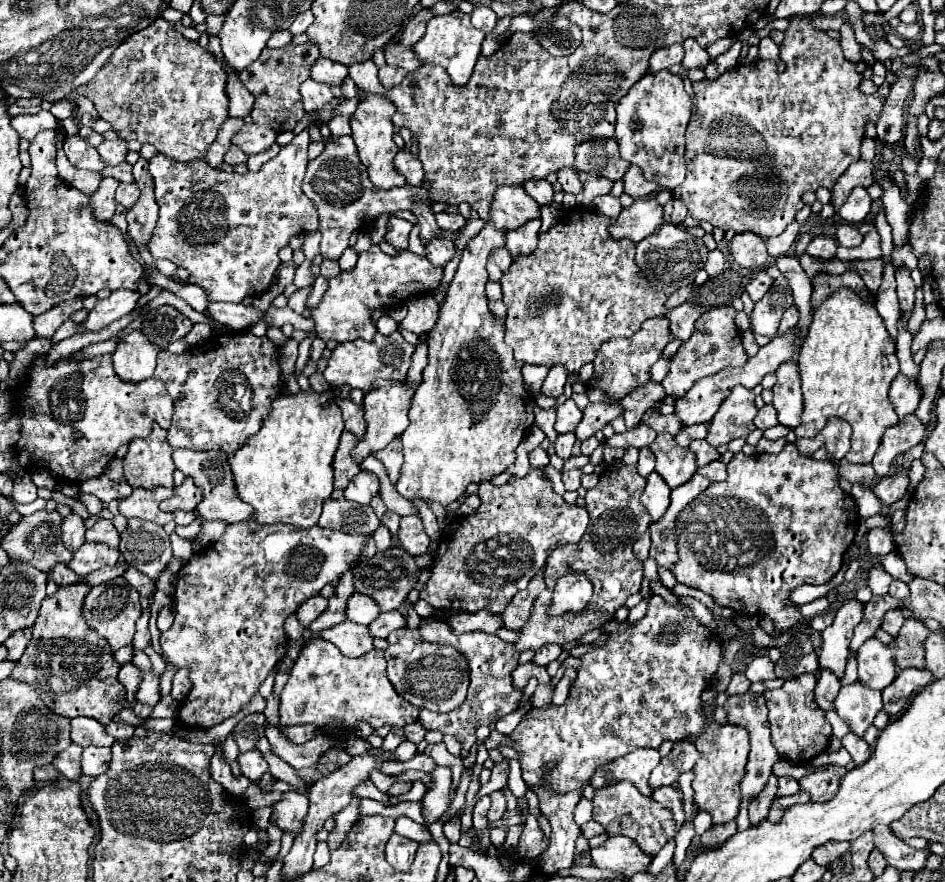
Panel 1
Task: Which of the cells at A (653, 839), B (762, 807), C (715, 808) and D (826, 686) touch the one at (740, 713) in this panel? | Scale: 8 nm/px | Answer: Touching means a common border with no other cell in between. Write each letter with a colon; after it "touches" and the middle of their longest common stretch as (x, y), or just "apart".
A: apart
B: touches (764, 786)
C: touches (747, 756)
D: apart

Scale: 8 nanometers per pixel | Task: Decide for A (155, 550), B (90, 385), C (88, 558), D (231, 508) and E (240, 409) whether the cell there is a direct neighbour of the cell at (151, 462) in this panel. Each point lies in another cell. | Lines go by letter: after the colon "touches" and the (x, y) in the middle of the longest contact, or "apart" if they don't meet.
A: apart
B: touches (149, 432)
C: apart
D: touches (173, 460)
E: touches (167, 441)

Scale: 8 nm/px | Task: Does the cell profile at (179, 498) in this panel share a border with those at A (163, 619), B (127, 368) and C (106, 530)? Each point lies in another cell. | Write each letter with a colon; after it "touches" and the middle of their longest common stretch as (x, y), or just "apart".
A: apart
B: apart
C: apart

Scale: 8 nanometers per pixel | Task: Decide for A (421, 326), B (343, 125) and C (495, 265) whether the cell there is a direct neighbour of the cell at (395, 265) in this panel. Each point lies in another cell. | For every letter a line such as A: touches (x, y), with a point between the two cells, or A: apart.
A: touches (418, 294)
B: apart
C: apart

